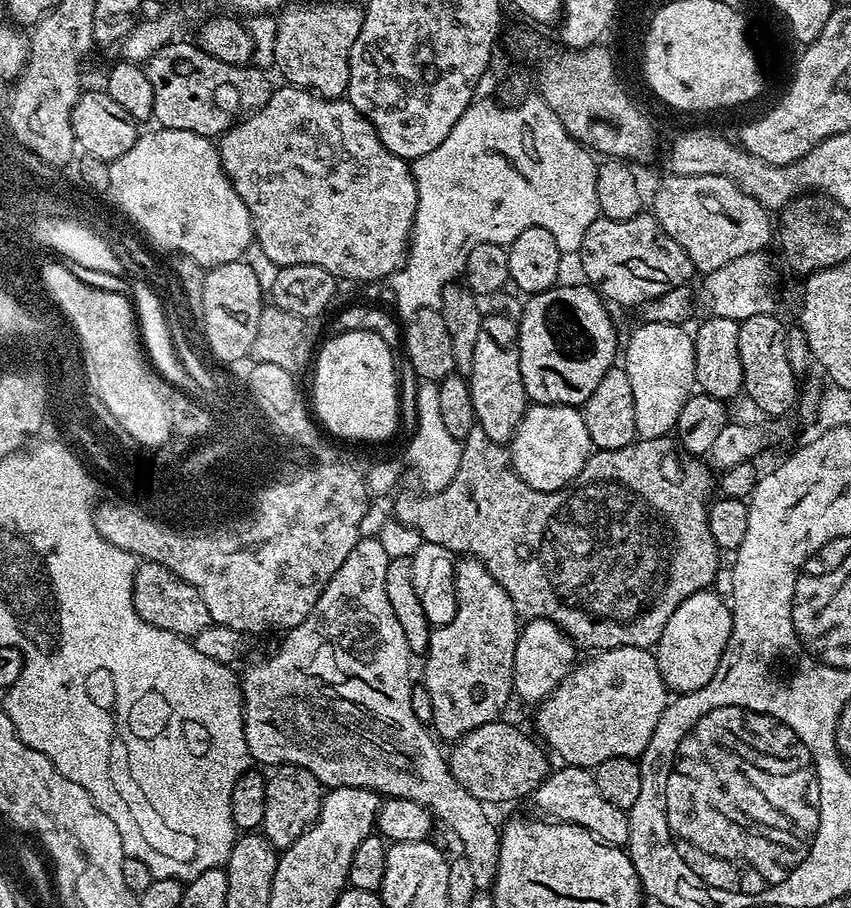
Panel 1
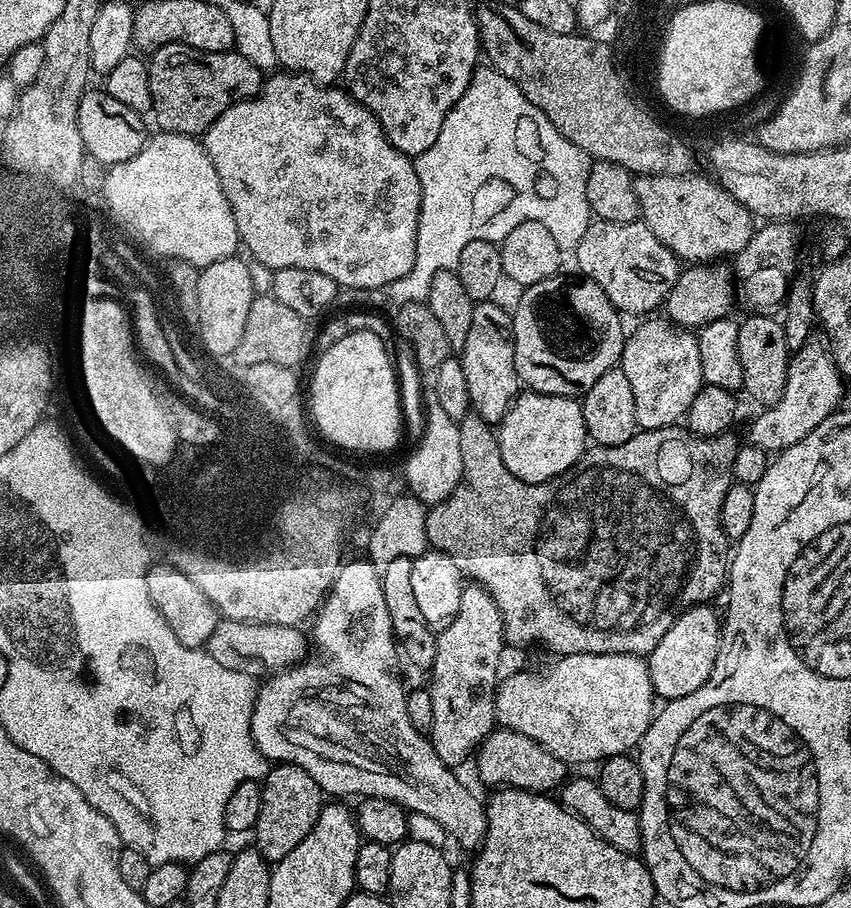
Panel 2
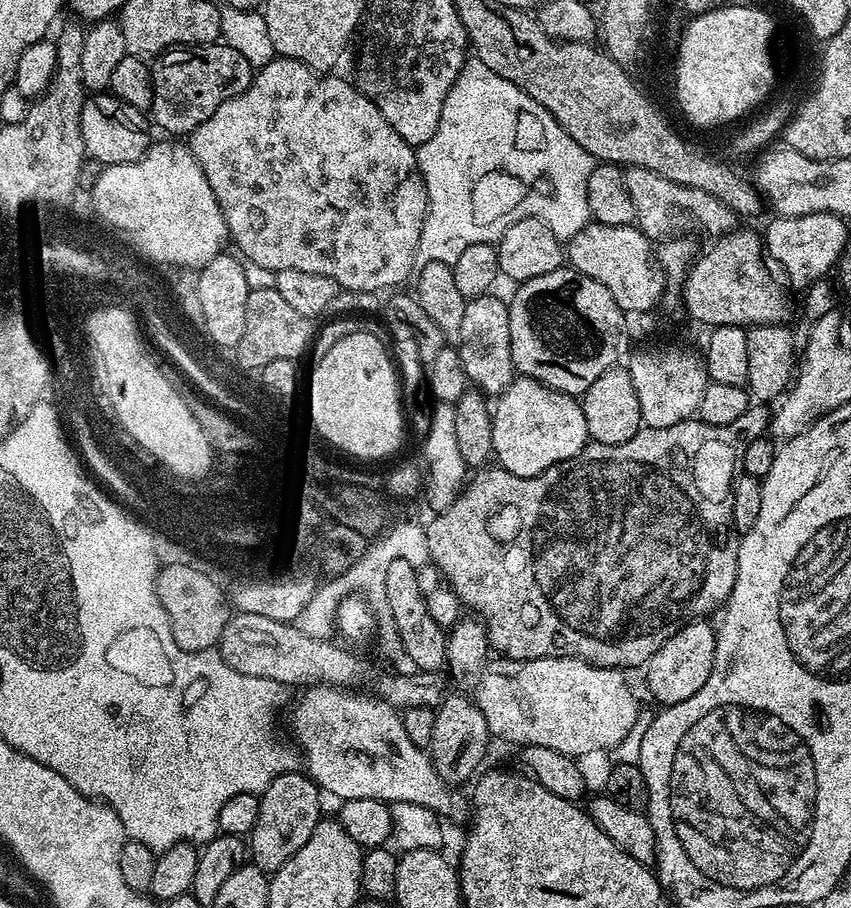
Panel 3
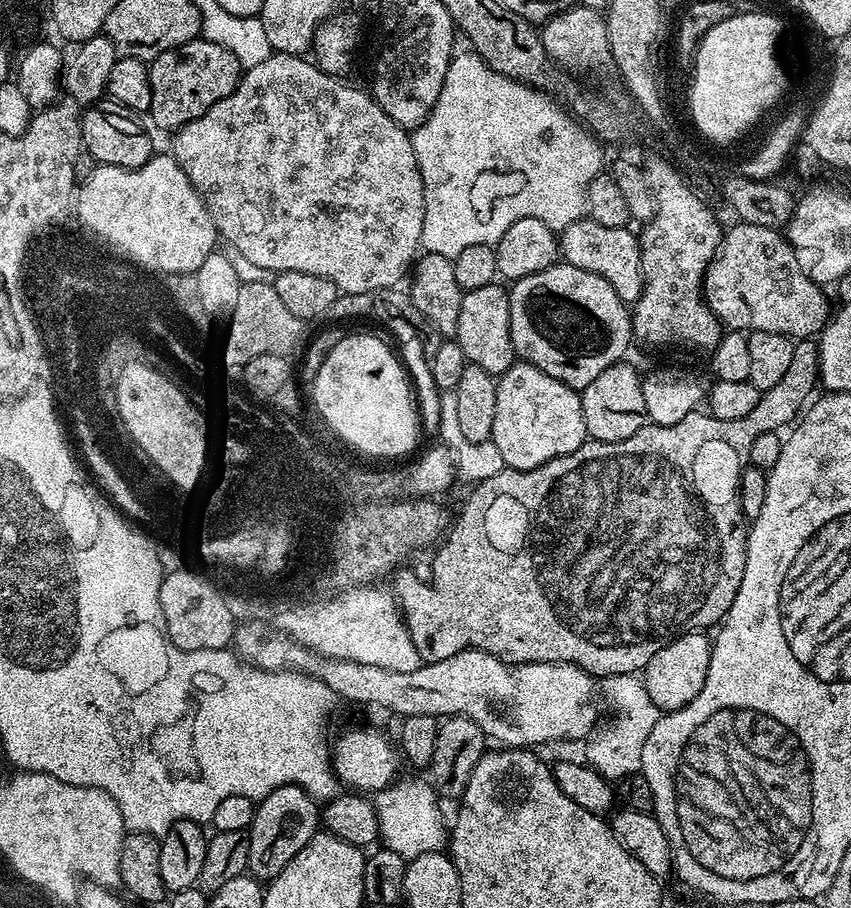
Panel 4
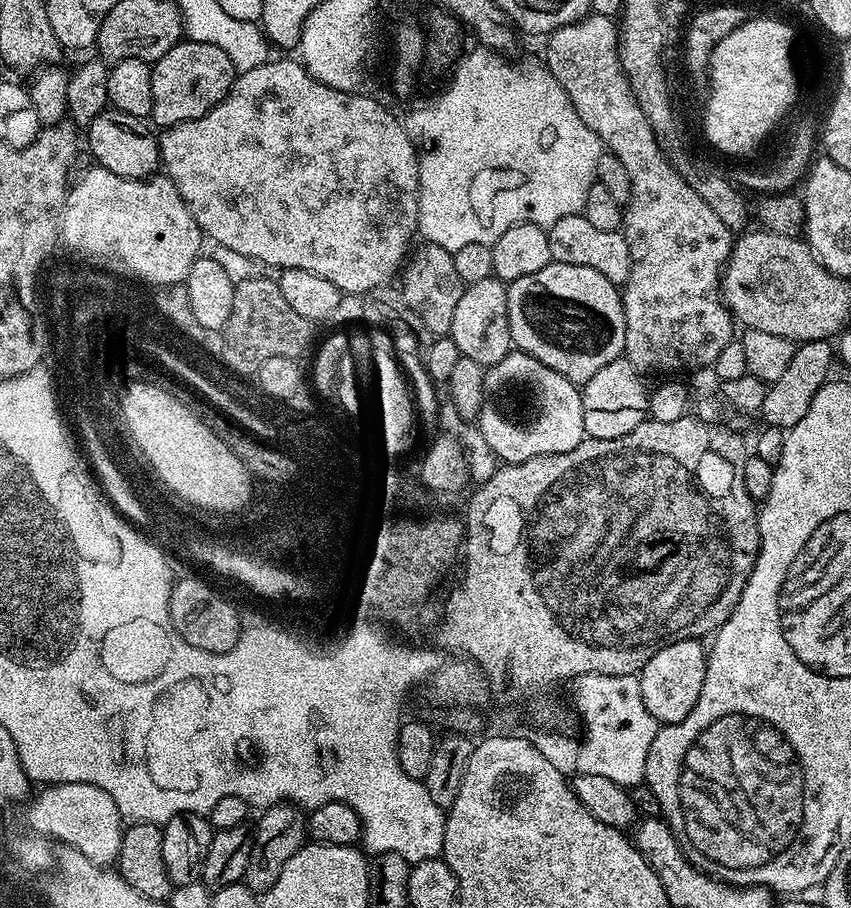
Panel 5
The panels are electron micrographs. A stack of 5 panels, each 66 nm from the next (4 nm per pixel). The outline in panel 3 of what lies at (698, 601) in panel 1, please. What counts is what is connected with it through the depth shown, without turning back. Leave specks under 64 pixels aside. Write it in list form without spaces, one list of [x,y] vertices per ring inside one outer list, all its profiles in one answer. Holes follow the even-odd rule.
[[[707,619],[693,620],[680,628],[648,660],[648,692],[657,700],[657,705],[686,702],[686,698],[694,698],[694,694],[706,686],[706,678],[710,678],[710,670],[716,661],[717,633],[717,629],[708,623]]]

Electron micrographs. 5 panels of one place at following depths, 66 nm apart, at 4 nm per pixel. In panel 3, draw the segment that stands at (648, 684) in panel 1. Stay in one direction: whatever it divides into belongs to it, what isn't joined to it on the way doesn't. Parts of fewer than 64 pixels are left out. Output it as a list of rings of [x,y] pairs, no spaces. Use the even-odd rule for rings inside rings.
[[[543,656],[537,660],[500,658],[497,661],[497,664],[487,665],[474,693],[489,733],[495,739],[497,736],[519,746],[546,746],[550,750],[558,750],[558,754],[581,758],[591,752],[604,752],[607,748],[608,751],[614,750],[622,738],[630,734],[634,722],[641,719],[640,704],[621,669],[599,668],[576,656]]]

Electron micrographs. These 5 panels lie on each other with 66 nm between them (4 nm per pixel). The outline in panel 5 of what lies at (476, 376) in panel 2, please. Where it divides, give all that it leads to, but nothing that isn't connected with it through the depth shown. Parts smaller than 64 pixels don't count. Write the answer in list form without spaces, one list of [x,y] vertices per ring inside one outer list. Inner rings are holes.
[[[491,276],[467,285],[454,311],[450,335],[461,356],[472,358],[483,366],[502,362],[502,358],[514,348],[508,321],[508,284]]]

